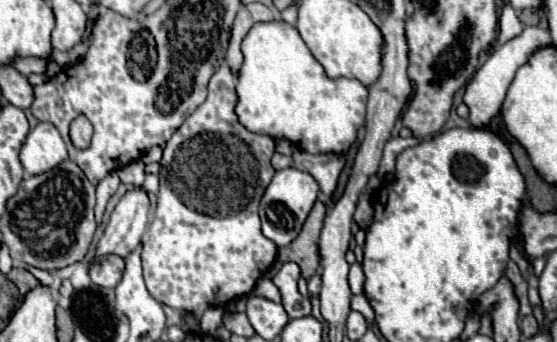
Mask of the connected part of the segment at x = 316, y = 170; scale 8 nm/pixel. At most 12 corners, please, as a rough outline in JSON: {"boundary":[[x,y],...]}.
{"boundary":[[294,149],[294,167],[332,195],[344,157]]}

